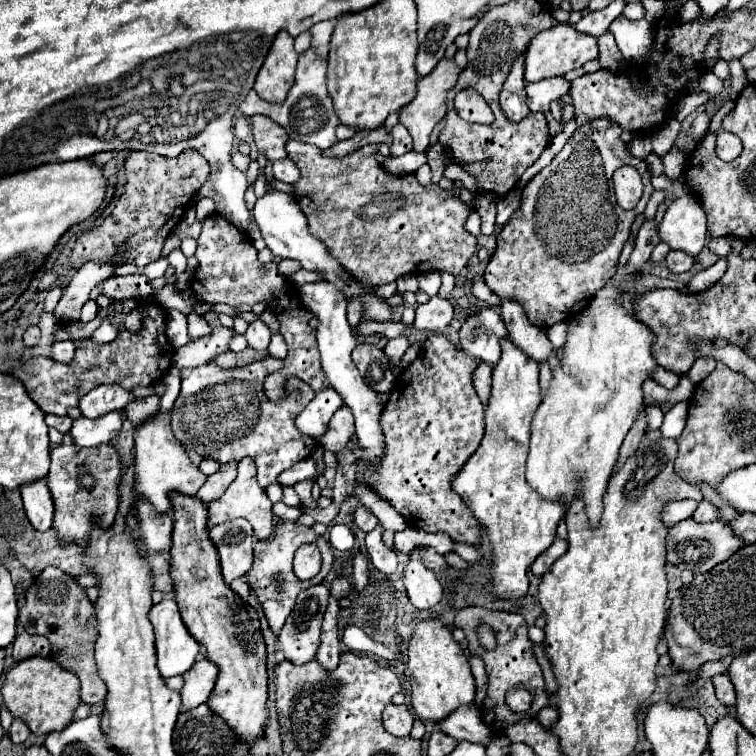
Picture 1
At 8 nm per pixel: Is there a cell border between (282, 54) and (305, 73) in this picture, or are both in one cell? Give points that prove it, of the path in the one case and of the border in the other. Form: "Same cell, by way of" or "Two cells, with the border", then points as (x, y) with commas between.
Two cells, with the border (253, 90), (262, 99), (270, 103), (284, 103), (292, 88), (293, 80), (295, 80), (295, 70), (299, 55)

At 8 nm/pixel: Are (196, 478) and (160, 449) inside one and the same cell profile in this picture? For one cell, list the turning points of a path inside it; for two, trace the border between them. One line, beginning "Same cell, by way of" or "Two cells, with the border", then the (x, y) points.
Same cell, by way of (180, 459)

